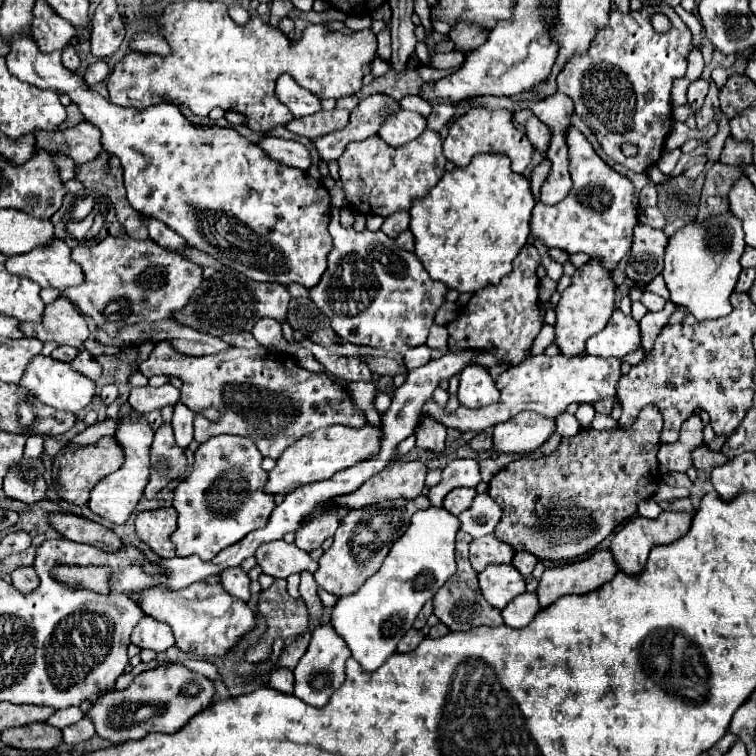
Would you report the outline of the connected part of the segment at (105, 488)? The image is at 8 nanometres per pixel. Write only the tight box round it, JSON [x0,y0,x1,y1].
[88,416,154,524]

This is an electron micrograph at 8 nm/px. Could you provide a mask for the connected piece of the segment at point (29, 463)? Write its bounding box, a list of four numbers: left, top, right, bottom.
[2,460,46,504]

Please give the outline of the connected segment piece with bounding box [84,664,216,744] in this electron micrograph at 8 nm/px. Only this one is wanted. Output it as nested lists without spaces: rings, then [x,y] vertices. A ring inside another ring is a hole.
[[[180,664],[160,666],[160,668],[138,674],[128,688],[110,690],[104,696],[96,698],[92,702],[92,708],[84,716],[92,720],[96,734],[108,742],[120,744],[128,740],[142,740],[152,732],[174,734],[182,730],[182,726],[190,722],[190,718],[194,718],[198,712],[202,712],[212,702],[214,692],[216,692],[214,682],[202,674],[196,674]],[[140,706],[154,708],[154,714],[144,722],[136,718],[136,712]]]

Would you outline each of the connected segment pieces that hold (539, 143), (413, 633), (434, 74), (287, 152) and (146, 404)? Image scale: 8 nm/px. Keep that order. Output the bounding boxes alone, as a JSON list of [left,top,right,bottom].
[[514,110,550,154],[396,630,424,652],[418,66,458,82],[260,136,312,170],[130,384,180,414]]

